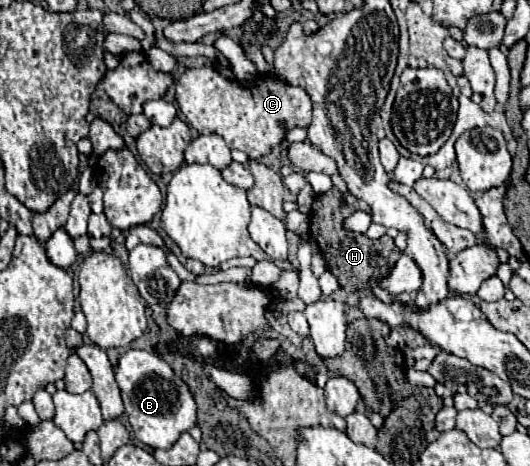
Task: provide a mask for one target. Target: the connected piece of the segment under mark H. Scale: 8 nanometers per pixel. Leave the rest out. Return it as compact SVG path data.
M332 187L330 191L316 195L314 203L312 203L312 211L310 211L310 233L312 239L318 243L328 269L334 273L334 277L338 279L338 283L348 291L372 291L380 279L388 277L388 271L392 271L392 267L396 265L396 259L400 257L398 247L394 245L394 239L388 235L382 235L380 239L372 241L362 233L350 233L342 229L342 219L346 217L346 209L342 205L342 201L338 199L338 187Z

